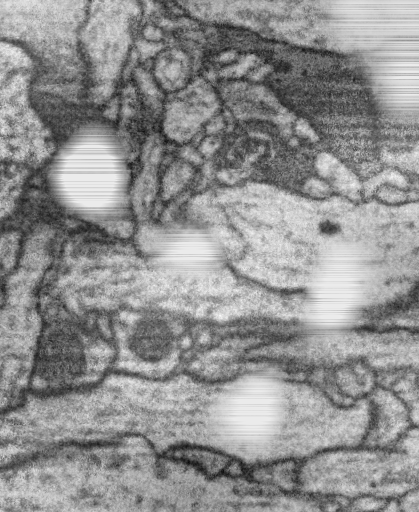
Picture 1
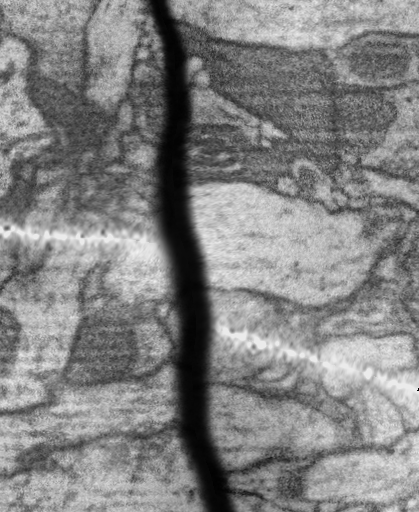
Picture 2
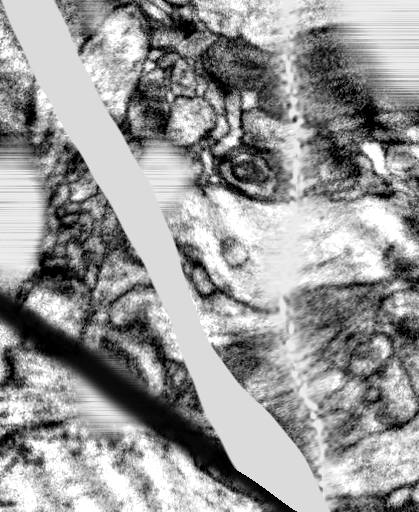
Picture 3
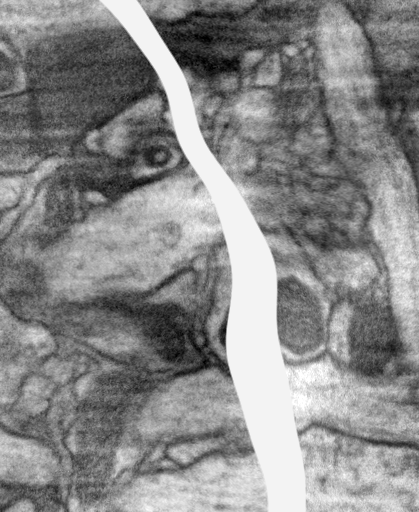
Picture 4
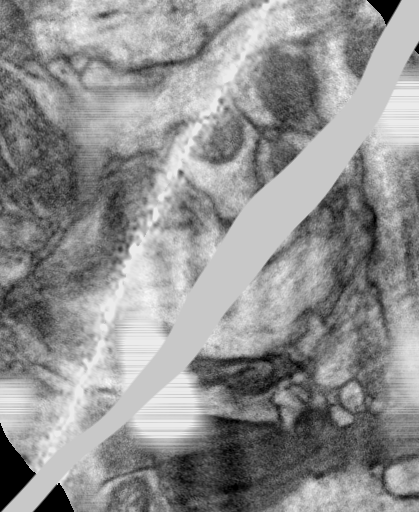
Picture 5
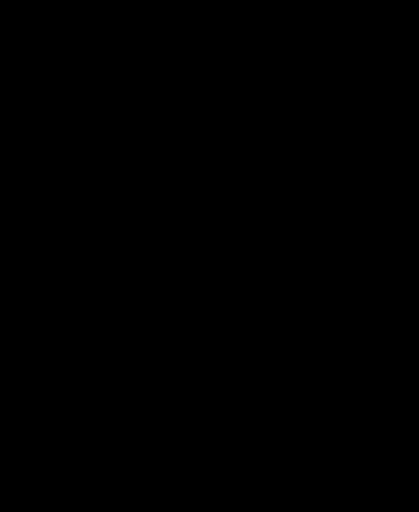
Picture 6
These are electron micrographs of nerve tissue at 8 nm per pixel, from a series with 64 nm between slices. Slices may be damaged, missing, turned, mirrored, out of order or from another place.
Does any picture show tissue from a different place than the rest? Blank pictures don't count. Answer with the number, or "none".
none

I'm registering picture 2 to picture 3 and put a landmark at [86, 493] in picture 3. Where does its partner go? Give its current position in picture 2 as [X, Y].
[120, 503]

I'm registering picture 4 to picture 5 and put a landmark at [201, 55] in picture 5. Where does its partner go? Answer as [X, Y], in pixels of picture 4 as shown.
[328, 422]

